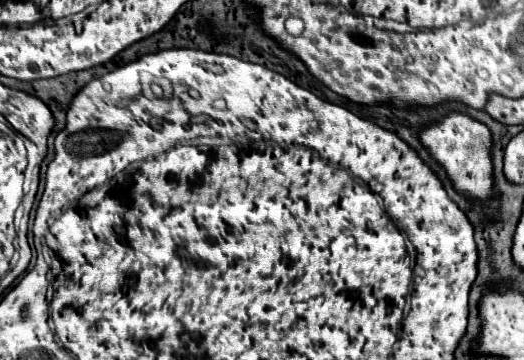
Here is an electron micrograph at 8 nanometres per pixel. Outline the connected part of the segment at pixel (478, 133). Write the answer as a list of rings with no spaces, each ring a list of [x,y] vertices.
[[[451,113],[441,123],[431,125],[421,131],[421,141],[429,149],[429,153],[445,167],[451,177],[455,189],[465,193],[467,197],[487,201],[493,197],[493,165],[491,165],[491,133],[483,123],[463,115]]]

